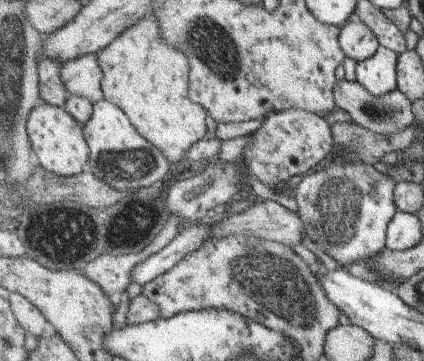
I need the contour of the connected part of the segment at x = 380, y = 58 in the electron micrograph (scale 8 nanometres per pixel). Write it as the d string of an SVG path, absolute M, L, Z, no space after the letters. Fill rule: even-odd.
M381 46L372 58L357 63L357 80L374 96L384 96L398 89L399 54Z

